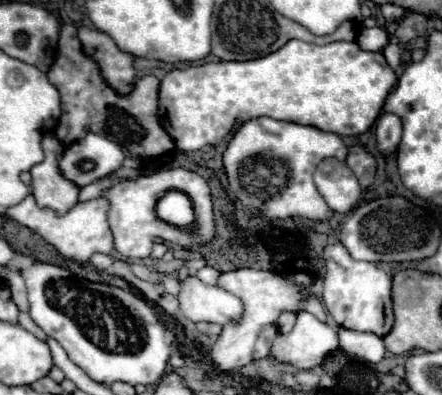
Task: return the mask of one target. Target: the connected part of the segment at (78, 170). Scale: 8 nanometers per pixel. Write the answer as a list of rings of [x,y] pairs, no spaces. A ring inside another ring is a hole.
[[[87,134],[83,140],[67,146],[59,168],[61,174],[79,188],[111,176],[123,166],[125,152],[113,140],[99,134]]]

